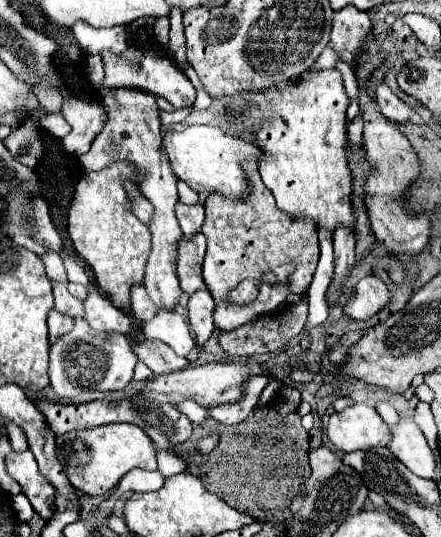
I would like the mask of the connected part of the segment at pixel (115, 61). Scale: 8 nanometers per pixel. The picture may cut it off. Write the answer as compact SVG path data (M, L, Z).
M152 43L132 45L122 55L114 55L110 51L102 51L106 61L106 77L104 83L108 87L142 87L142 91L150 91L152 95L160 95L174 105L174 109L192 107L196 101L196 89L188 81L188 77L166 57L162 57Z

